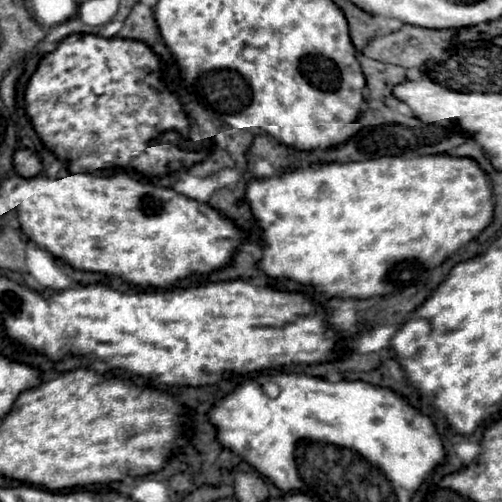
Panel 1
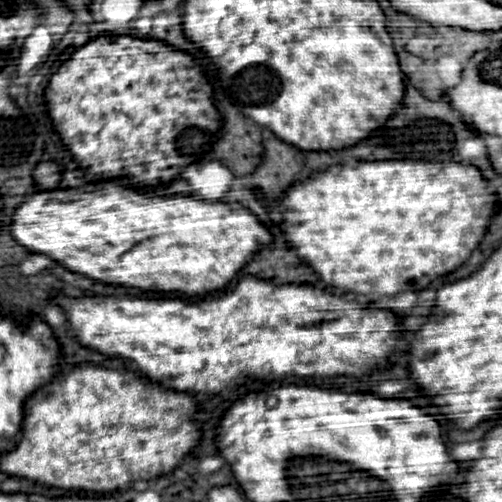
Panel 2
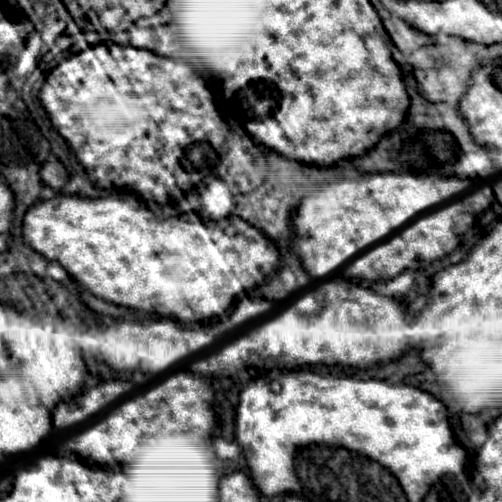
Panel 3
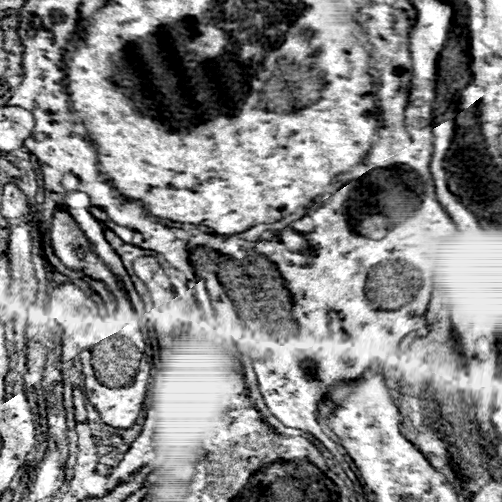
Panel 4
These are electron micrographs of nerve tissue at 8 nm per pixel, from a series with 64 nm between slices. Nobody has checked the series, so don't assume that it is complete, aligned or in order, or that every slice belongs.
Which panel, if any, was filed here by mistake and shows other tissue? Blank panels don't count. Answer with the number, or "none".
4

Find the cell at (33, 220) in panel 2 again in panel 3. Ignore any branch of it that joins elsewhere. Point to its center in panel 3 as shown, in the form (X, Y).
(191, 268)

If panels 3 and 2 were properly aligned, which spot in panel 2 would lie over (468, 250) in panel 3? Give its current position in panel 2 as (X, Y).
(480, 267)

